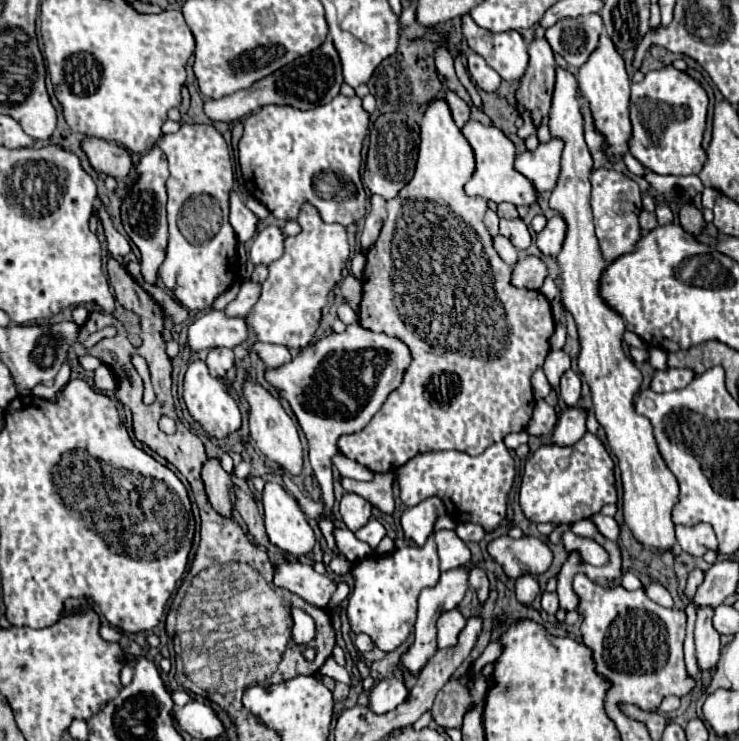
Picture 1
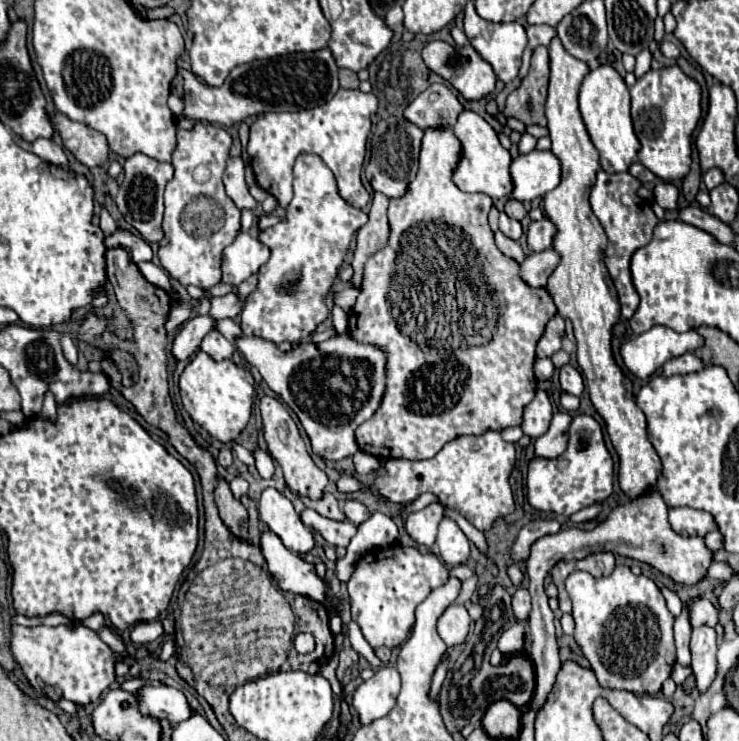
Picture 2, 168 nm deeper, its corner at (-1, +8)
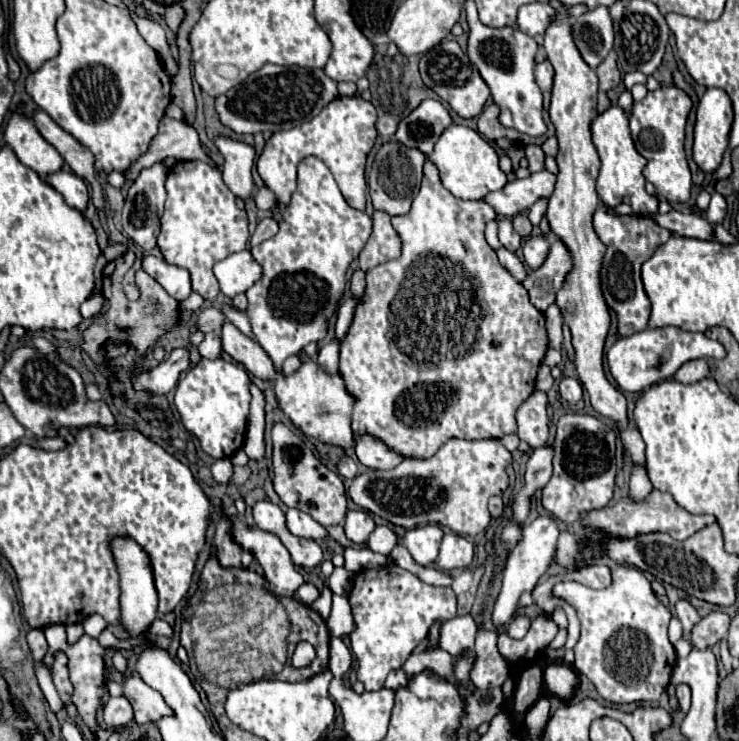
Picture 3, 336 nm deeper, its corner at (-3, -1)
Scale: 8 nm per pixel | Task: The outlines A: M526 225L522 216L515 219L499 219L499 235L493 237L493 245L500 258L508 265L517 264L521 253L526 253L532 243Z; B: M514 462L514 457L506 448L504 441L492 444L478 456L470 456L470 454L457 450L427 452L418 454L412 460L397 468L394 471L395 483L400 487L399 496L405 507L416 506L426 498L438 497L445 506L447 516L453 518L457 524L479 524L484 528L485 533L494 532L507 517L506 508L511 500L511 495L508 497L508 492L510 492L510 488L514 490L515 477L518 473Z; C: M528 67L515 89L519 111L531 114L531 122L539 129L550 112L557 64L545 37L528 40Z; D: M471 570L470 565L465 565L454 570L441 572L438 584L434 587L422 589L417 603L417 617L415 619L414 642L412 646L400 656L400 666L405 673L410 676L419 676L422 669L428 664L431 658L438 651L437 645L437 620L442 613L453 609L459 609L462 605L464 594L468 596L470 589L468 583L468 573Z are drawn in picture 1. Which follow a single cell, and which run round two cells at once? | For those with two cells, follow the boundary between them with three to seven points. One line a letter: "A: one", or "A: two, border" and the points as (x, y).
A: two, border (499, 235), (503, 235), (521, 252)
B: one
C: one
D: one

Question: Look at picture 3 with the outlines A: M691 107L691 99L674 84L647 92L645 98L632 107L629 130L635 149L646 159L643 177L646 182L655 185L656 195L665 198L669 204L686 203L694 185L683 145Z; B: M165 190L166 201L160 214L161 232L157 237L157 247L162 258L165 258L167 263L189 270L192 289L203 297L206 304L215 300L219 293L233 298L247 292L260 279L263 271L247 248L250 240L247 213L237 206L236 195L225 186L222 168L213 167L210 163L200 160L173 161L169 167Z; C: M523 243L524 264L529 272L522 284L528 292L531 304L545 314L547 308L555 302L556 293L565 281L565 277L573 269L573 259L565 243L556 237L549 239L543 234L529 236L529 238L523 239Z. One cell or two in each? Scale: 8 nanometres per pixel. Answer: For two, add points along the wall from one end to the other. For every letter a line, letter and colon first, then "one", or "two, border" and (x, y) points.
A: one
B: two, border (246, 248), (232, 252), (217, 260), (212, 266), (212, 272), (220, 292)
C: two, border (549, 239), (548, 251), (543, 262), (536, 268), (529, 270)

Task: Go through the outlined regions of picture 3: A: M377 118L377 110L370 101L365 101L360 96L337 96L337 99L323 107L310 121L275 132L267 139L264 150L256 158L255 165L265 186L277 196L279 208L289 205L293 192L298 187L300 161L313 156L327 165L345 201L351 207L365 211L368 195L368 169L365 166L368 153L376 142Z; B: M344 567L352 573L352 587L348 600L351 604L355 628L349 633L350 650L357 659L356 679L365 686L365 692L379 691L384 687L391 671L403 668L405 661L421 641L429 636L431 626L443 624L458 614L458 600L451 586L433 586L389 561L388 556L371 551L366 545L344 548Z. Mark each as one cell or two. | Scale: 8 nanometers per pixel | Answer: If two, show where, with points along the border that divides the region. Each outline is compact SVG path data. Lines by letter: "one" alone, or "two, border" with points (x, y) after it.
A: one
B: two, border (390, 562), (384, 566), (360, 570), (353, 575)

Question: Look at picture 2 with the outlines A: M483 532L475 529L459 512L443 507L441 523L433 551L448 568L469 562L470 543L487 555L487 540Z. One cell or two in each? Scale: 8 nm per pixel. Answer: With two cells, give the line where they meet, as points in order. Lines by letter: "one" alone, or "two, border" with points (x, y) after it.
A: two, border (443, 514), (448, 515), (456, 523), (470, 542)

